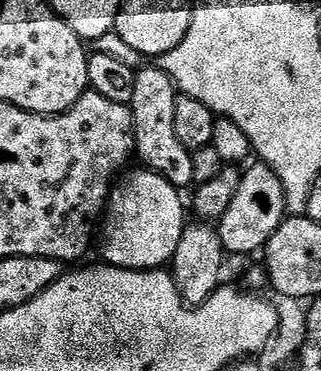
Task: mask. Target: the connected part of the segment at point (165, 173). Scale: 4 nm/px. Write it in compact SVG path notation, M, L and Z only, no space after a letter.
M152 66L146 67L145 70L136 70L134 100L131 104L136 129L136 154L144 161L141 163L147 169L153 170L155 174L161 174L171 186L191 187L194 183L192 151L182 148L174 128L174 104L178 91L164 70Z

